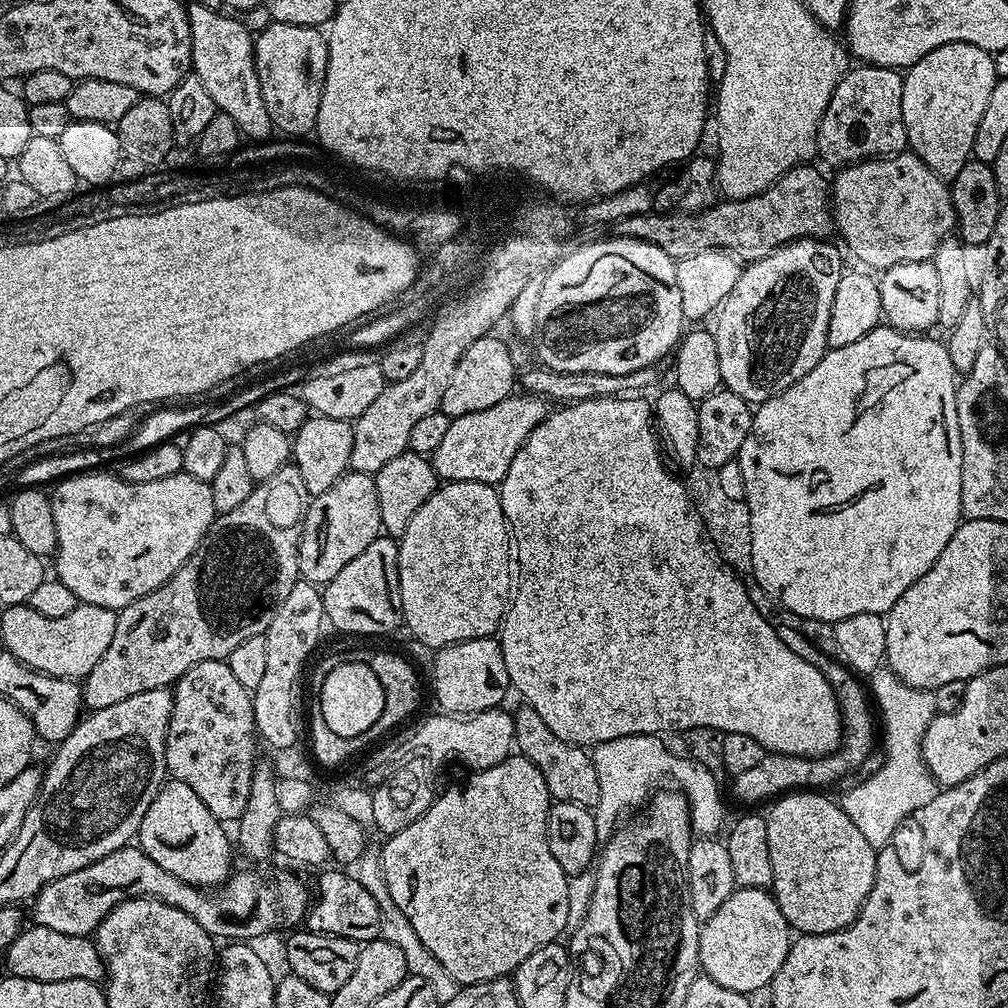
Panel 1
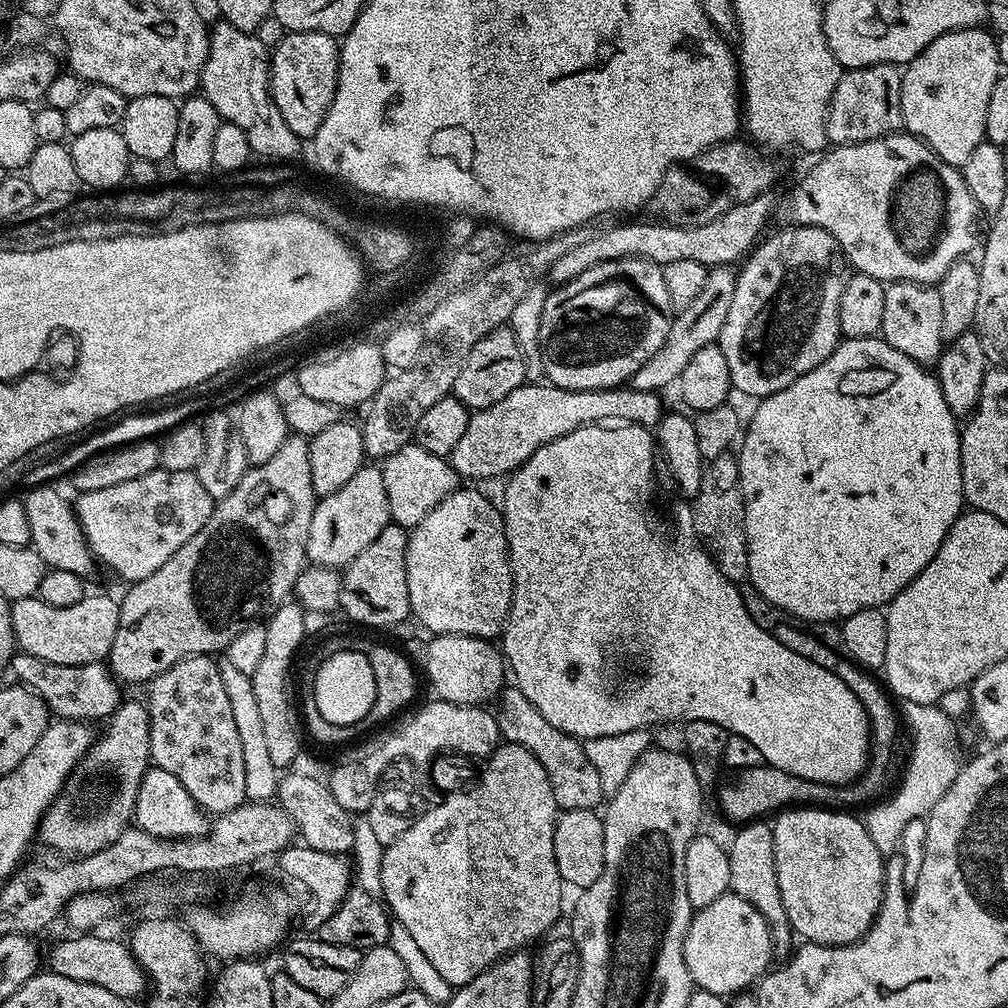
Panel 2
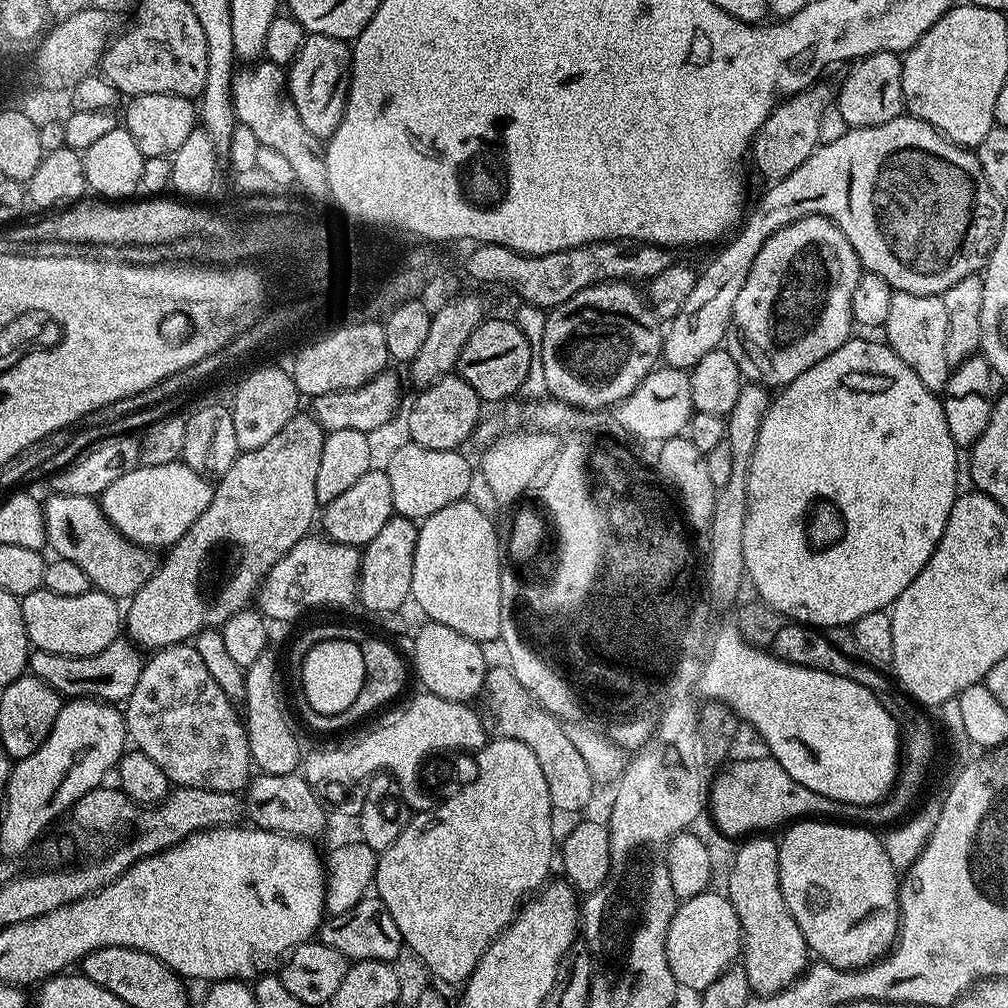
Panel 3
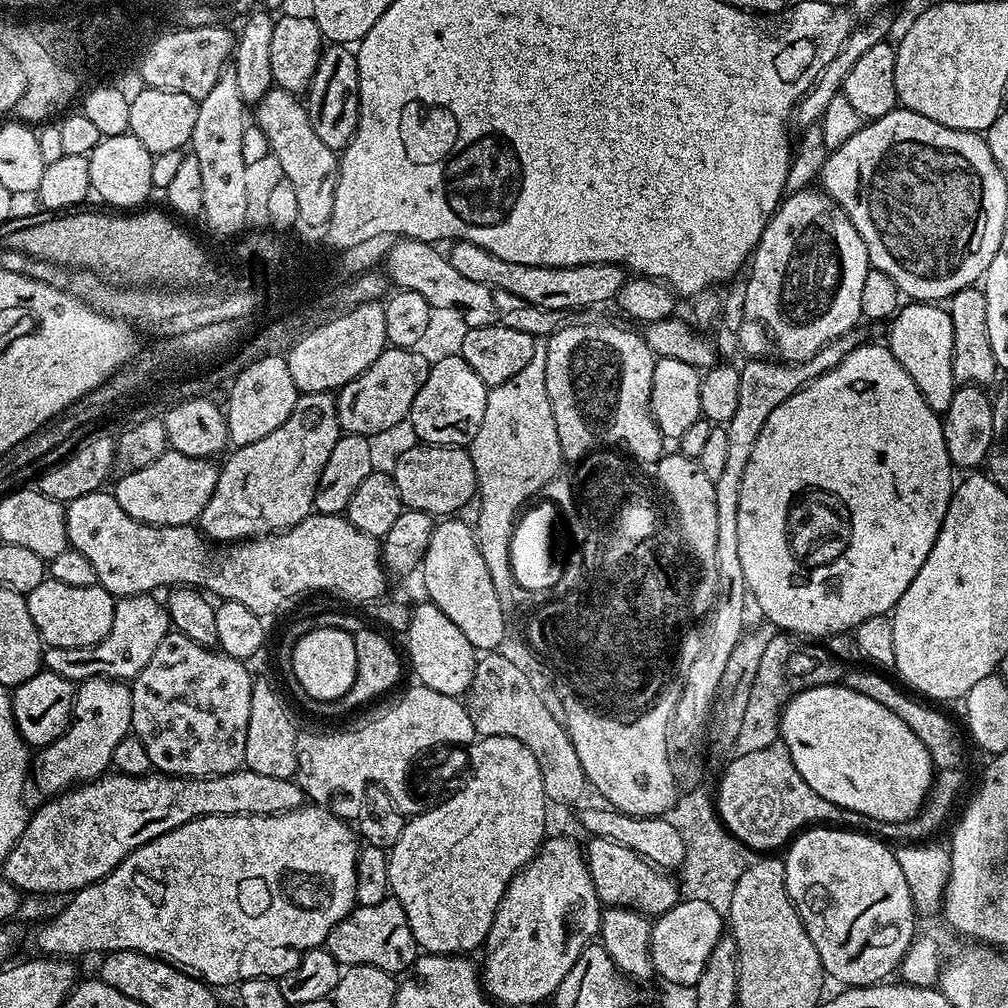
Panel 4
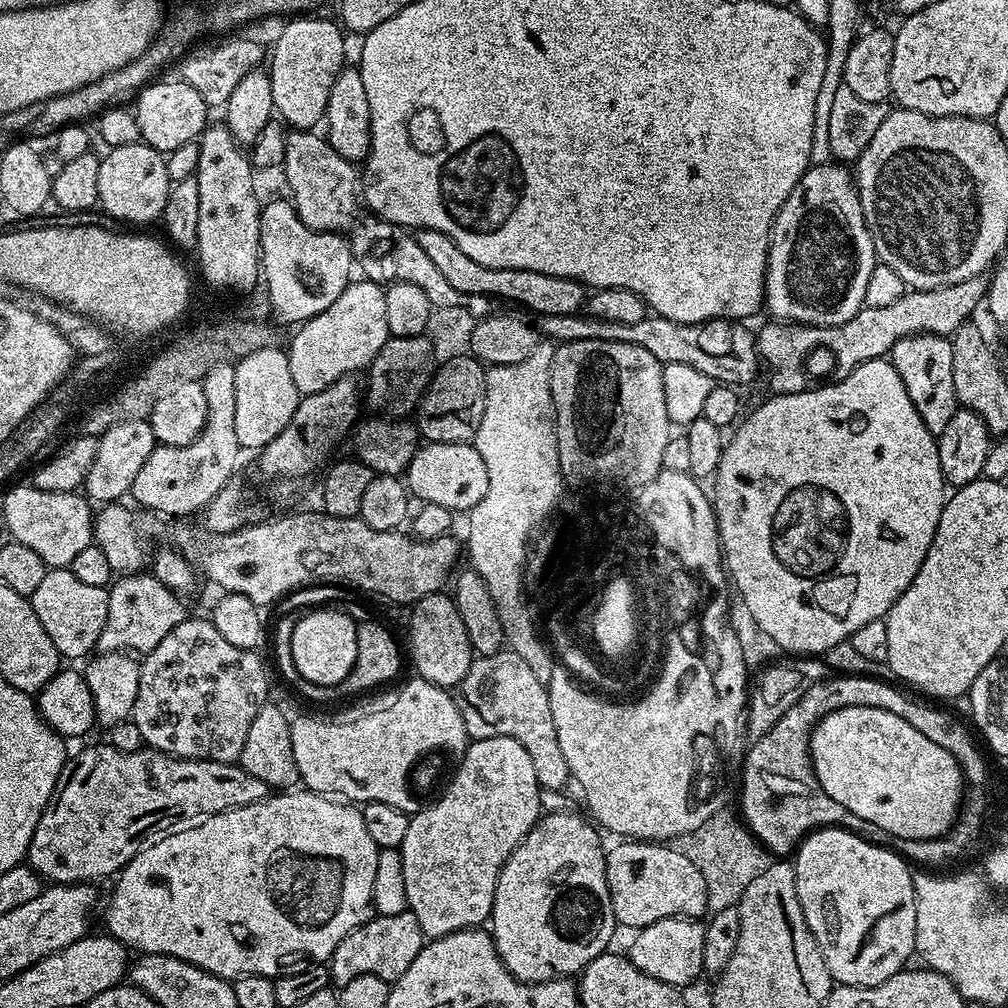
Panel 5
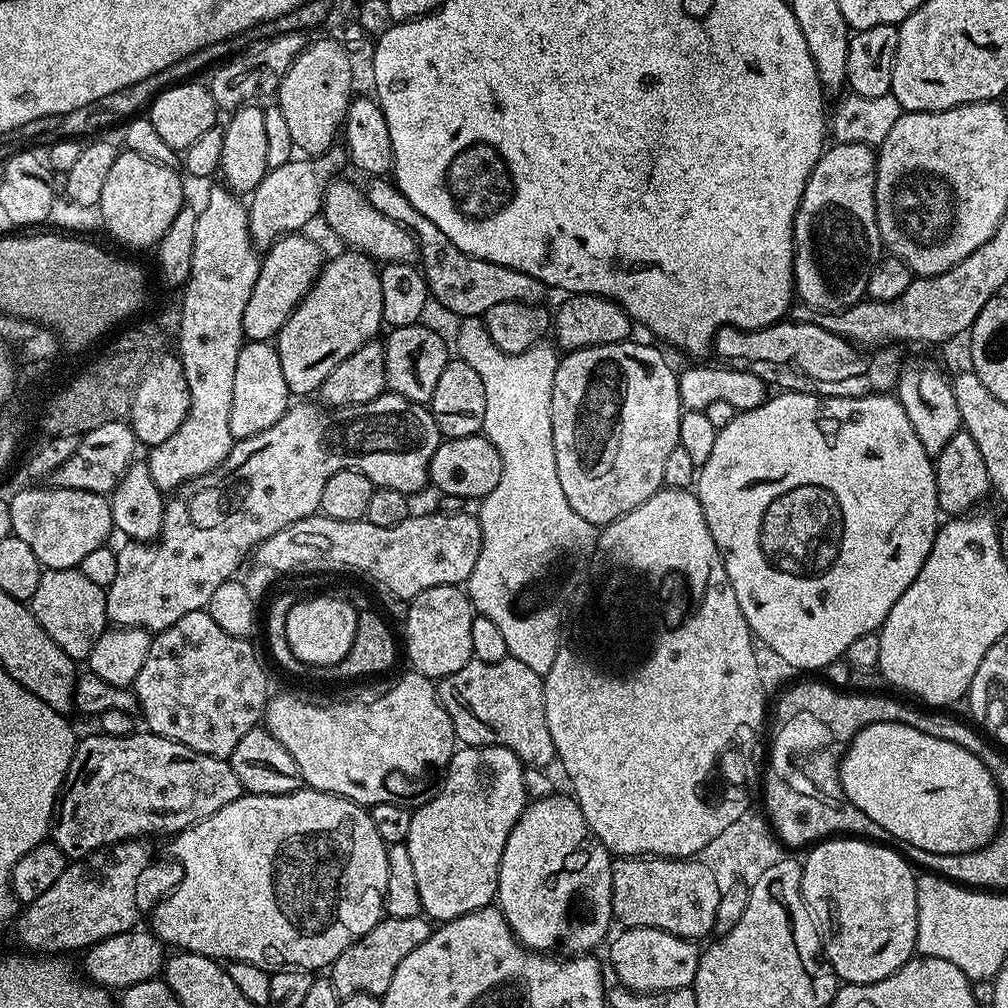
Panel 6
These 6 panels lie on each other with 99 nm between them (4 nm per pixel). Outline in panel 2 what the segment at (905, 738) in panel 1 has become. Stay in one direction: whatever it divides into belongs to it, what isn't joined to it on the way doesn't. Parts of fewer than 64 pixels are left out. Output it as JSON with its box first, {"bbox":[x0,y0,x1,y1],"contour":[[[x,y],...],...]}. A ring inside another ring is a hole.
{"bbox":[862,704,962,858],"contour":[[[909,704],[902,708],[902,720],[908,723],[912,731],[912,757],[908,760],[908,769],[903,769],[898,783],[895,785],[896,793],[871,805],[862,819],[866,826],[866,834],[870,834],[874,846],[878,846],[880,855],[887,858],[897,851],[904,831],[916,819],[927,817],[932,807],[950,790],[954,778],[958,778],[962,767],[960,760],[960,744],[956,741],[956,724],[935,704]]]}

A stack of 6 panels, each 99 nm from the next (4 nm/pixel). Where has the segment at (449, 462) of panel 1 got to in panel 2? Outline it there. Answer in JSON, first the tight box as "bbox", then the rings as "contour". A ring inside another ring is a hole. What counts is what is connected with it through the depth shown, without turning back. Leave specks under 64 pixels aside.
{"bbox":[450,382,662,482],"contour":[[[525,382],[521,384],[518,390],[510,390],[510,394],[506,394],[506,398],[502,398],[498,402],[494,402],[494,406],[486,406],[485,408],[477,408],[469,415],[468,425],[466,431],[462,434],[462,439],[458,442],[458,446],[454,446],[450,457],[452,469],[456,471],[457,477],[466,479],[468,482],[476,482],[472,480],[488,480],[491,476],[507,477],[509,474],[516,471],[521,464],[525,464],[530,457],[532,457],[543,444],[553,444],[558,438],[569,436],[574,430],[585,428],[587,424],[599,424],[601,422],[627,422],[629,424],[636,424],[639,426],[655,426],[659,424],[662,415],[660,409],[661,397],[655,392],[634,392],[631,387],[621,386],[618,388],[599,388],[598,390],[578,390],[577,392],[567,392],[564,388],[558,388],[555,384],[547,382]]]}

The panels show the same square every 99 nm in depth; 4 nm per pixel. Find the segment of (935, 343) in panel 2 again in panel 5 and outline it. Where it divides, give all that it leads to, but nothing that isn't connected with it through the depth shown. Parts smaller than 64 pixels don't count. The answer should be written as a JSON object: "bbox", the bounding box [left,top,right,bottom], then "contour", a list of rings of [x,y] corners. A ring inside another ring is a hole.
{"bbox":[890,332,958,434],"contour":[[[925,332],[907,336],[894,345],[890,359],[898,370],[898,378],[902,378],[902,386],[906,386],[906,394],[910,394],[910,402],[914,402],[918,410],[918,418],[926,422],[926,430],[933,434],[946,430],[958,407],[954,394],[954,354],[951,339]]]}

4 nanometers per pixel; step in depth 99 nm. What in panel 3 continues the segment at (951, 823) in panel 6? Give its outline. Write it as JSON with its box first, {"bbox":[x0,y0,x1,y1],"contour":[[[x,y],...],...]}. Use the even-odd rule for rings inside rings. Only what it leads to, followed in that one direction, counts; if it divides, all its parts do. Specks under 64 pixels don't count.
{"bbox":[702,628,902,806],"contour":[[[735,628],[724,632],[723,636],[720,636],[720,639],[716,640],[716,653],[712,652],[710,662],[708,663],[708,670],[704,672],[702,687],[703,693],[709,701],[721,701],[727,704],[729,707],[735,709],[736,715],[742,718],[743,723],[752,724],[758,730],[758,734],[765,740],[766,746],[769,747],[771,759],[780,764],[782,770],[786,774],[790,774],[790,778],[800,780],[802,786],[814,790],[814,794],[830,796],[837,804],[861,804],[867,806],[870,804],[879,804],[881,799],[887,797],[893,786],[895,786],[902,763],[900,729],[893,716],[887,710],[880,707],[880,697],[874,695],[870,690],[866,690],[866,686],[855,684],[850,678],[827,676],[822,670],[808,668],[806,665],[792,665],[790,661],[777,658],[768,650],[754,650],[751,644],[745,643],[743,635]]]}

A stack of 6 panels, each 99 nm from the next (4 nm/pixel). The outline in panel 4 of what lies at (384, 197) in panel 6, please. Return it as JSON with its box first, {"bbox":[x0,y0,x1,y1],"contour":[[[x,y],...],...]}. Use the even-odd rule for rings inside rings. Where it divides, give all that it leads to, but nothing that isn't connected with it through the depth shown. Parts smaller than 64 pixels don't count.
{"bbox":[446,240,626,313],"contour":[[[456,240],[453,245],[452,249],[447,249],[446,255],[450,266],[454,266],[458,274],[470,278],[470,282],[486,282],[486,286],[510,290],[510,294],[518,294],[518,298],[526,298],[526,302],[546,310],[571,313],[572,308],[592,308],[607,300],[615,301],[626,279],[625,269],[618,264],[583,264],[565,268],[522,266],[518,262],[498,258],[474,242]]]}

